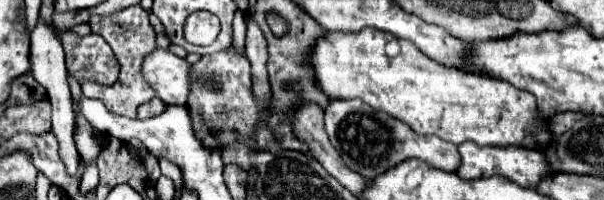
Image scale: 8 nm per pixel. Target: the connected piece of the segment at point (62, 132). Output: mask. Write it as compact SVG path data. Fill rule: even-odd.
M41 21L37 27L31 31L31 53L29 53L29 63L31 63L31 75L33 79L45 87L47 97L53 105L53 135L59 141L59 157L67 169L67 175L75 177L79 167L81 167L81 157L73 141L73 125L75 125L75 113L73 113L73 101L71 101L71 91L67 83L67 69L65 69L65 53L61 47L61 41L57 39L53 27L43 25Z

